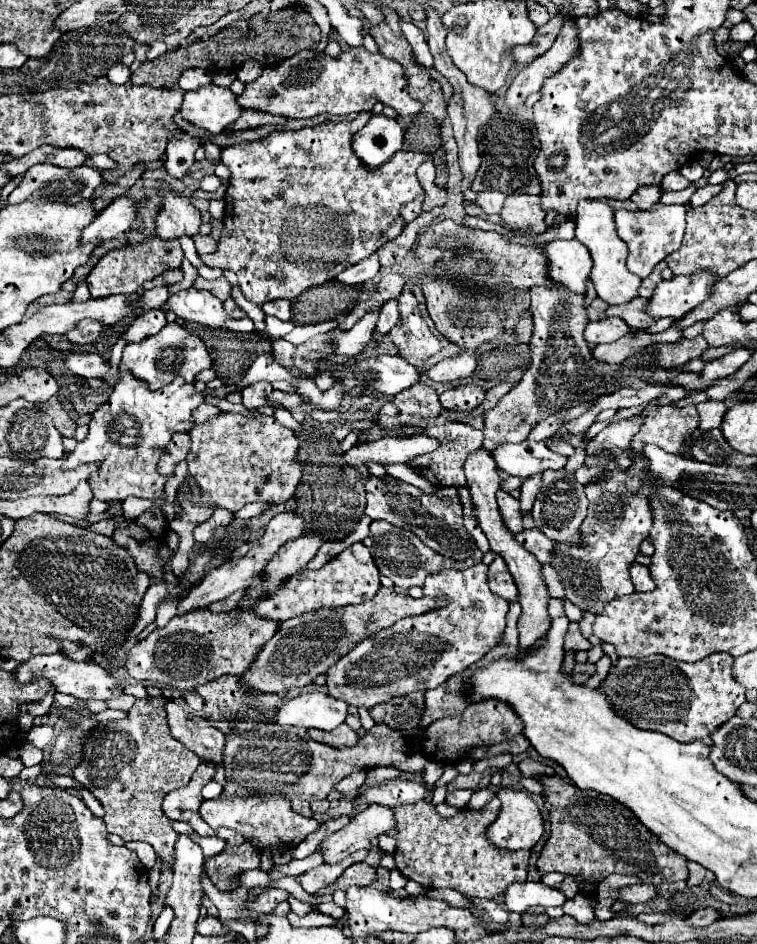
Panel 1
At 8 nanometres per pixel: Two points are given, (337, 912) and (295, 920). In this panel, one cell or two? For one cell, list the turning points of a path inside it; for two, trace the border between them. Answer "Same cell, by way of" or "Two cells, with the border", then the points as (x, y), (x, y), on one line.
Two cells, with the border (313, 909), (317, 910), (319, 913), (324, 913), (325, 915), (335, 918), (339, 921)

